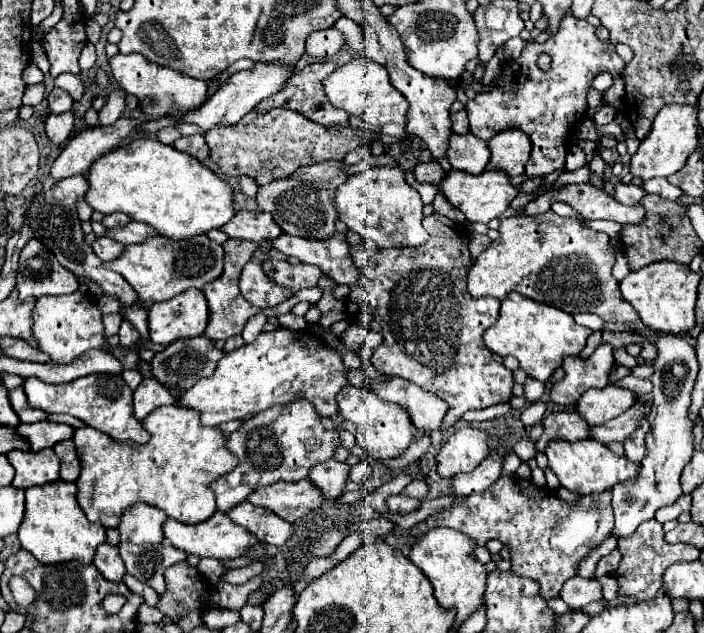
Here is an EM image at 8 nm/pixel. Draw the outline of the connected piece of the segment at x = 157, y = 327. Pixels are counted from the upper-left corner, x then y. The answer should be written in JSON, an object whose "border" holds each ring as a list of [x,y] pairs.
{"border":[[[189,289],[149,309],[149,337],[167,345],[181,337],[201,337],[209,323],[209,307],[201,289]]]}

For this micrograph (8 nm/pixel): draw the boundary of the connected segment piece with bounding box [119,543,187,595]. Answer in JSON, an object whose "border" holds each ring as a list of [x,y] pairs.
{"border":[[[121,543],[121,557],[125,561],[127,573],[137,577],[139,581],[151,585],[159,595],[167,591],[163,573],[173,563],[181,563],[187,559],[187,553],[169,545],[133,545],[133,543]]]}

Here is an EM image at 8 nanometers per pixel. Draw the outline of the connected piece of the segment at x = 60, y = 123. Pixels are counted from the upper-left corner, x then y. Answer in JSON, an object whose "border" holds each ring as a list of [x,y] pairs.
{"border":[[[73,111],[51,115],[45,121],[45,133],[47,133],[47,137],[51,139],[53,145],[65,143],[71,137],[73,131],[75,131],[75,115],[73,115]]]}

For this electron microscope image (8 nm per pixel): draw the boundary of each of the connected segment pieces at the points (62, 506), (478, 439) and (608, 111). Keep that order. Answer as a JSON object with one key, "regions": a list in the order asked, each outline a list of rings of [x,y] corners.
{"regions":[[[[61,481],[49,483],[45,487],[25,489],[25,519],[19,527],[21,547],[33,553],[33,557],[43,563],[63,563],[63,561],[83,561],[91,563],[95,549],[105,541],[105,527],[101,523],[91,523],[77,503],[75,483]]],[[[459,427],[441,447],[437,459],[437,473],[443,479],[451,479],[457,473],[473,471],[489,455],[487,435],[479,429]]],[[[609,105],[599,107],[597,113],[595,113],[595,117],[593,117],[593,121],[595,121],[597,125],[607,125],[607,123],[611,123],[613,119],[615,119],[615,109],[609,107]]]]}

